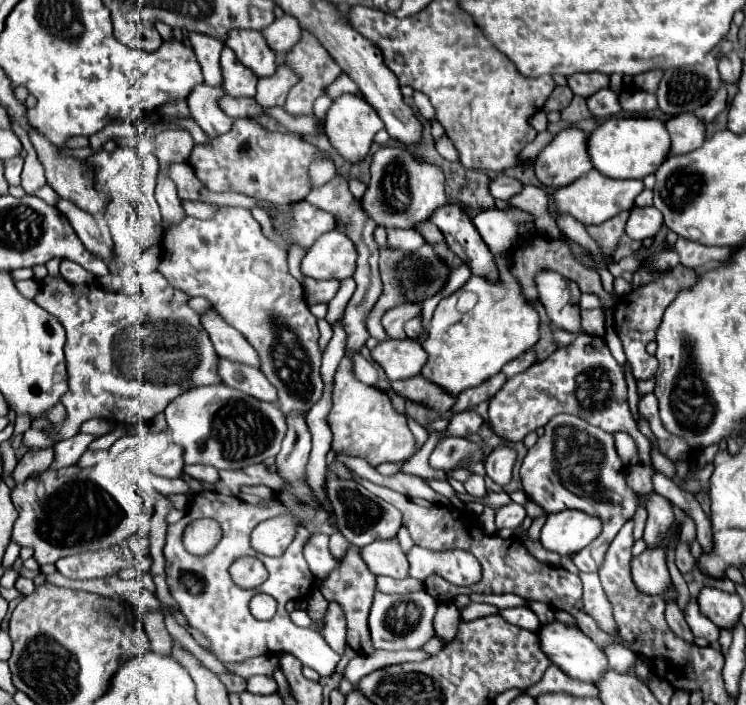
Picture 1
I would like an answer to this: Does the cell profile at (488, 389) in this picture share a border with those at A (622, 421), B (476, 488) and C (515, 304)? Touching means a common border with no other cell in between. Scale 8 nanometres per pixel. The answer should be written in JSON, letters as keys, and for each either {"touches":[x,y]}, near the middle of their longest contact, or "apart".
{"A":{"touches":[499,389]},"B":"apart","C":{"touches":[478,384]}}

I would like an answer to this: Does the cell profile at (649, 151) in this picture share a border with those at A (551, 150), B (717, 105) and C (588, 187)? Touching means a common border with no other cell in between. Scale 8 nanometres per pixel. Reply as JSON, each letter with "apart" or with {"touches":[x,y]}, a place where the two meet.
{"A":{"touches":[587,151]},"B":"apart","C":{"touches":[614,178]}}

